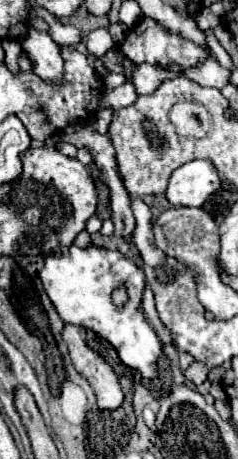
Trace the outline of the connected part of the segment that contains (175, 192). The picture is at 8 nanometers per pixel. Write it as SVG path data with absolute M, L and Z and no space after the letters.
M189 161L173 171L165 197L175 207L201 207L221 181L217 169L209 161Z

